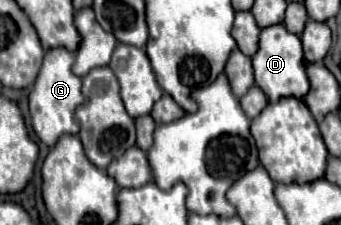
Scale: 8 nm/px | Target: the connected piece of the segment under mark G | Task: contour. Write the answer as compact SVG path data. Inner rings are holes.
M67 49L47 51L43 59L43 67L33 85L33 91L29 93L29 113L31 113L33 131L49 147L53 147L57 139L65 133L71 133L71 135L79 133L75 111L87 101L87 97L81 91L81 77L73 73L73 61L75 61L75 55Z

